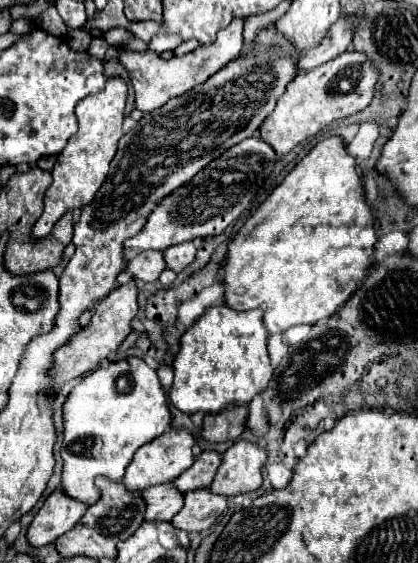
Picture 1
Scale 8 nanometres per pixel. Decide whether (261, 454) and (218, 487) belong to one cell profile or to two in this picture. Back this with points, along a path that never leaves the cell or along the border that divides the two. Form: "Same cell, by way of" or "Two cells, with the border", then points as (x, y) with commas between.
Same cell, by way of (243, 476)

